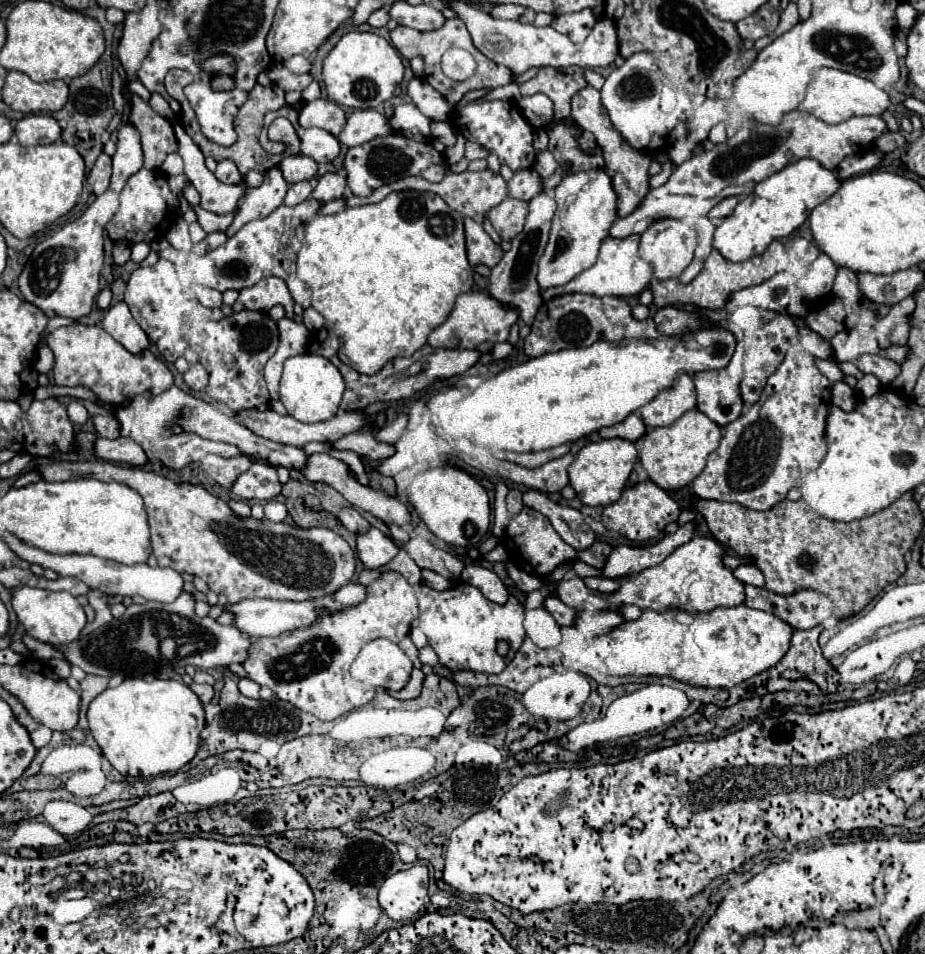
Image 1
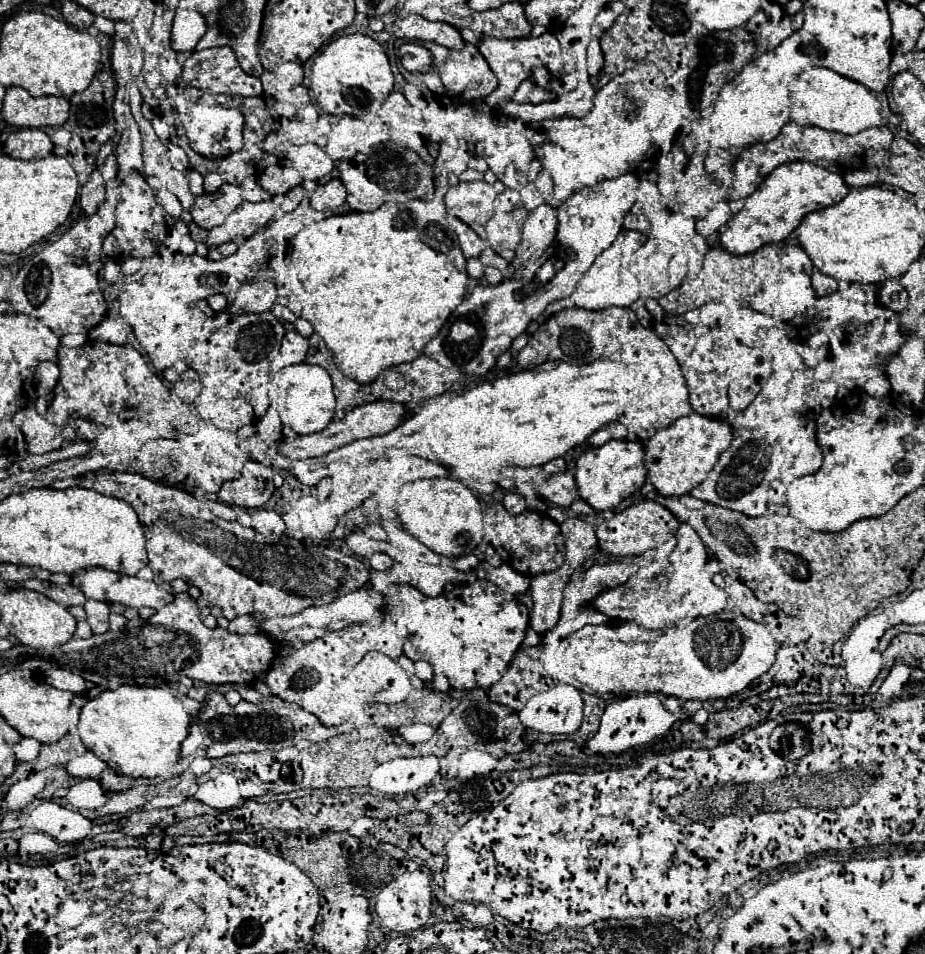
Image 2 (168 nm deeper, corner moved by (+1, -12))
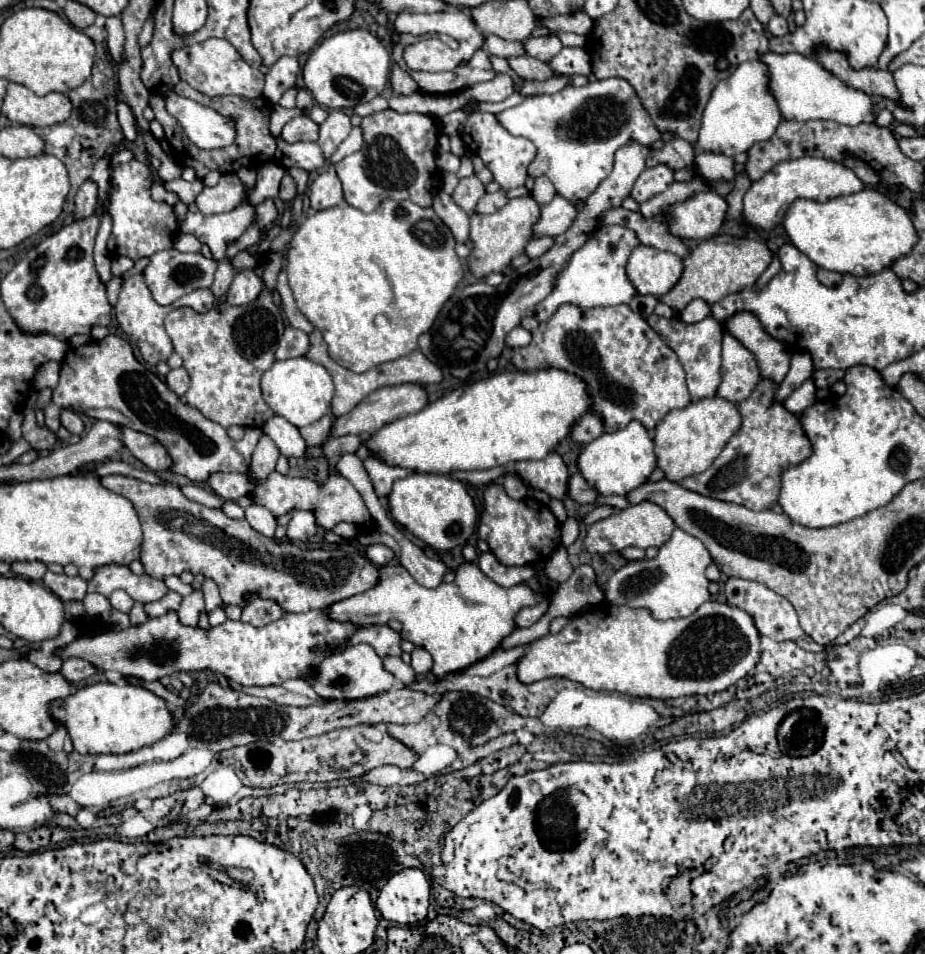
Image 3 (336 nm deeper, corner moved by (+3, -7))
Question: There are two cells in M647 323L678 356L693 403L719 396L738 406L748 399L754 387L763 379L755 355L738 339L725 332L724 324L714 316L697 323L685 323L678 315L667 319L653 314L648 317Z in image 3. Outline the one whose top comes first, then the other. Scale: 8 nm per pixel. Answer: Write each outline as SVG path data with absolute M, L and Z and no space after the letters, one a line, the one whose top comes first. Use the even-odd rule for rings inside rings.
M650 315L648 325L660 335L660 338L674 350L679 362L685 371L687 388L691 402L696 403L700 399L717 397L718 387L722 383L722 342L725 334L725 326L714 316L706 317L697 323L685 323L678 315L667 319L658 315Z
M727 332L724 334L722 351L722 383L717 396L738 406L748 399L763 377L755 355Z

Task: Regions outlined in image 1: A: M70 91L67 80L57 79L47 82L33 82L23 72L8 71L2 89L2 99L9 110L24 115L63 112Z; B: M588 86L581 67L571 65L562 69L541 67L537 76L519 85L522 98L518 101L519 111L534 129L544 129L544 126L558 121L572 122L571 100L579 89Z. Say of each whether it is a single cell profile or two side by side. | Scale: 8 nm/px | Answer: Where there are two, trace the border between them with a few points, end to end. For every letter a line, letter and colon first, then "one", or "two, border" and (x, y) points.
A: one
B: two, border (523, 97), (537, 92), (544, 93), (552, 101), (554, 121)

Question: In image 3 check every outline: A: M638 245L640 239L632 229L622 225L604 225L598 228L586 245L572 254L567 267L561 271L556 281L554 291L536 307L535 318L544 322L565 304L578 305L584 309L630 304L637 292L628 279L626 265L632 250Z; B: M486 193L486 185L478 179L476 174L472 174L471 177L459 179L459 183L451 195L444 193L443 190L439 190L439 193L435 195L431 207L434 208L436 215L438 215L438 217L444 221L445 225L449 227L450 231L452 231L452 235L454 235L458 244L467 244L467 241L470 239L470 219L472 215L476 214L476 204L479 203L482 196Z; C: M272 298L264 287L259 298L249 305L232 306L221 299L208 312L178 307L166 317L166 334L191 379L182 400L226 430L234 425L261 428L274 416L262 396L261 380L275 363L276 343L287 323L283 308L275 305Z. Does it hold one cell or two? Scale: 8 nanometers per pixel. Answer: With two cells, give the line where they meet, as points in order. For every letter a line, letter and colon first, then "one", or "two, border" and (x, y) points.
A: one
B: two, border (451, 195), (453, 201), (470, 218)
C: one

